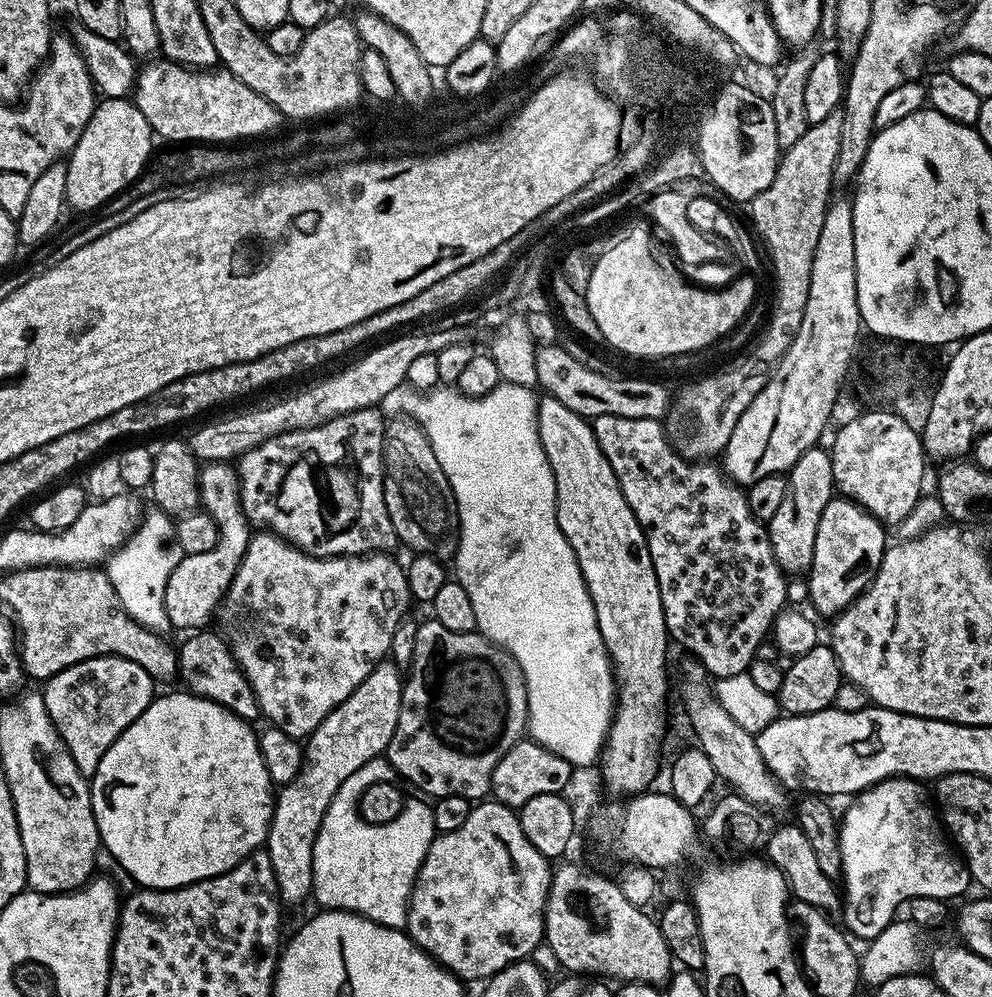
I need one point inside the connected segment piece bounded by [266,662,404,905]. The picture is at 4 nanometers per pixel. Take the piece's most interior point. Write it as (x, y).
(360, 728)

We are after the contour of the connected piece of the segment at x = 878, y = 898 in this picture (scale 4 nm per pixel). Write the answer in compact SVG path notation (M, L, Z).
M893 776L891 780L883 780L859 793L851 801L852 804L844 812L844 820L839 821L840 853L842 854L842 912L852 916L856 928L864 932L865 941L872 940L886 926L897 919L902 905L916 896L929 896L945 902L952 902L974 881L963 855L950 843L942 821L930 799L923 783L919 780Z

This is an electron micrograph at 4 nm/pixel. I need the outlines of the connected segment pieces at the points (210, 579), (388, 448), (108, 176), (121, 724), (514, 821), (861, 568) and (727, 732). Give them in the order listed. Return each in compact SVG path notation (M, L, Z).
M208 462L200 470L200 504L203 511L207 512L216 523L216 543L210 548L197 550L181 555L178 566L170 574L166 582L166 594L164 595L164 609L168 615L168 623L173 629L190 628L188 630L200 630L205 627L208 619L217 615L220 601L228 593L230 582L238 570L240 560L246 554L250 539L250 521L244 514L244 508L240 505L240 481L238 472L228 462Z
M415 419L391 420L384 426L384 497L397 541L416 554L437 556L442 562L455 557L458 521L448 479L430 446L430 438Z
M101 99L66 160L67 207L88 212L91 208L99 209L123 192L145 171L153 155L152 140L151 126L131 99Z
M95 656L43 681L46 710L84 777L91 778L95 774L98 762L102 762L102 754L106 754L126 726L133 724L146 706L152 704L152 687L152 676L146 674L138 662L130 662L121 656Z
M480 802L458 830L442 832L433 840L412 896L408 899L408 937L443 968L461 981L487 981L507 964L527 960L544 940L544 907L552 885L549 857L544 856L526 838L520 817L507 804Z
M833 498L822 510L822 518L818 522L818 534L814 538L814 558L812 567L807 573L808 600L822 615L835 618L849 608L872 583L878 566L884 557L886 539L884 540L885 525L876 516L869 514L861 504L847 498Z
M688 658L684 664L684 708L692 719L692 728L700 739L698 748L709 759L721 781L729 784L728 788L737 796L748 799L755 806L765 804L768 808L780 808L784 804L786 789L766 766L760 753L757 737L742 730L730 714L718 702L713 681L708 672L695 658Z

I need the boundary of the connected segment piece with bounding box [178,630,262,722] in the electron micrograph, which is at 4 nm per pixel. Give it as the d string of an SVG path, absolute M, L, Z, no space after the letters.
M200 630L193 633L183 646L178 650L178 670L180 676L184 678L185 687L193 695L204 696L216 703L228 708L236 716L244 720L254 722L261 717L260 707L257 704L257 698L253 693L244 673L237 665L232 656L231 648L227 641L221 640L209 630Z

